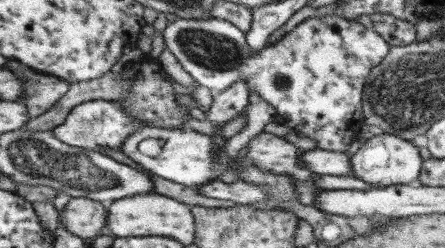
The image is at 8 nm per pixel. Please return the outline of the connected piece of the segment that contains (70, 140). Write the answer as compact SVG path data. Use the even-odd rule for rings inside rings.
M92 100L74 107L64 122L54 128L52 132L63 143L78 148L100 151L100 146L108 146L108 148L121 150L121 144L125 142L128 135L144 126L147 126L145 122L132 117L132 115L126 115L120 102Z

